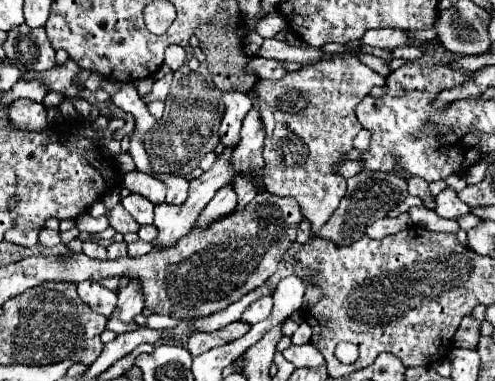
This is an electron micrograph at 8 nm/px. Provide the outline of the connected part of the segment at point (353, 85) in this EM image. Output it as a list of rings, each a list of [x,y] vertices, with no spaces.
[[[332,57],[332,59],[328,59],[328,61],[318,61],[318,63],[314,63],[314,65],[308,65],[308,67],[304,67],[304,69],[300,69],[300,71],[292,71],[292,73],[286,73],[282,79],[278,79],[278,81],[258,81],[256,85],[254,85],[254,89],[252,89],[252,93],[250,95],[254,95],[254,91],[258,91],[258,99],[262,99],[262,121],[264,121],[264,129],[266,129],[266,141],[264,141],[264,177],[262,177],[262,181],[264,181],[264,185],[266,185],[266,191],[270,191],[272,195],[280,195],[280,197],[294,197],[298,203],[300,203],[300,209],[302,209],[302,213],[304,213],[304,217],[310,221],[310,225],[312,225],[312,239],[316,239],[318,237],[318,233],[320,233],[320,229],[324,227],[324,223],[330,219],[330,215],[334,213],[334,209],[338,207],[338,203],[340,203],[340,199],[346,195],[346,179],[340,175],[340,173],[336,173],[336,167],[340,165],[340,163],[344,163],[344,157],[346,157],[346,153],[350,151],[350,149],[354,149],[354,145],[352,145],[352,141],[354,141],[354,137],[360,133],[360,129],[362,129],[362,125],[358,123],[358,119],[356,119],[356,105],[368,95],[368,91],[374,87],[374,85],[384,85],[386,83],[386,79],[384,77],[380,77],[378,73],[374,73],[370,67],[366,67],[358,57]]]

